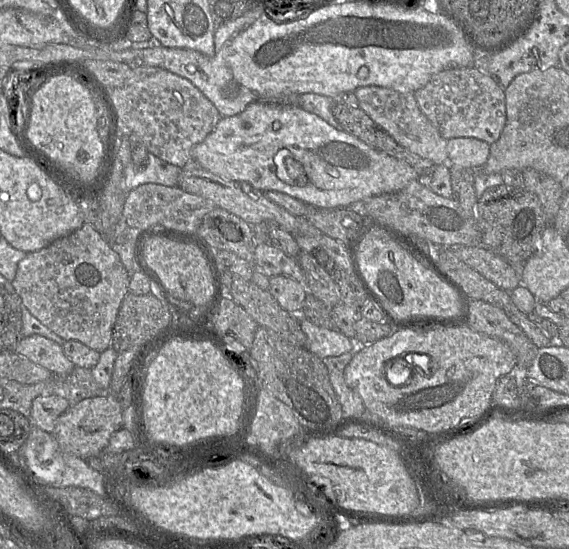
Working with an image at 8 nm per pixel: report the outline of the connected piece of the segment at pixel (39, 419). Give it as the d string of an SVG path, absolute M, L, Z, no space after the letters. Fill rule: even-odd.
M58 395L38 396L31 405L29 420L32 425L52 433L58 417L70 406L65 398Z

